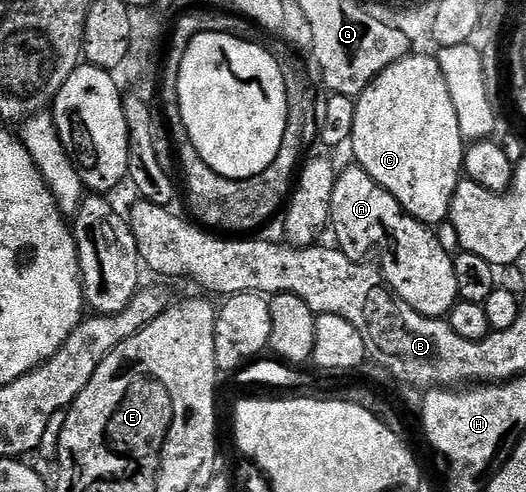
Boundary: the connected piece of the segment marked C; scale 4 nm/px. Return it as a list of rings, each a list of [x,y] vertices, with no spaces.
[[[411,53],[373,79],[354,104],[349,145],[353,151],[353,162],[415,223],[425,223],[434,229],[437,223],[445,224],[449,220],[452,197],[464,175],[464,140],[456,121],[456,111],[452,109],[448,87],[438,69],[437,58],[430,56],[429,59],[426,55]]]

